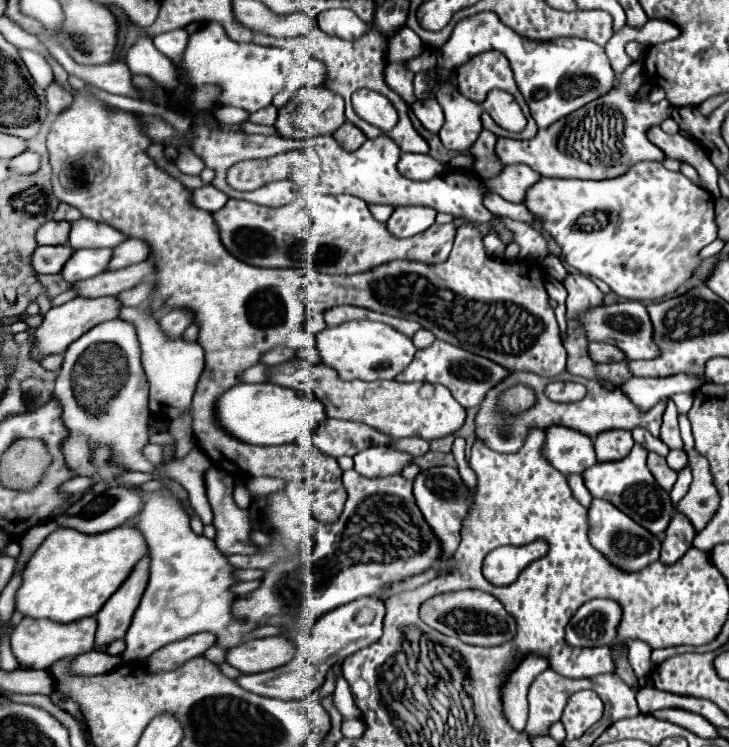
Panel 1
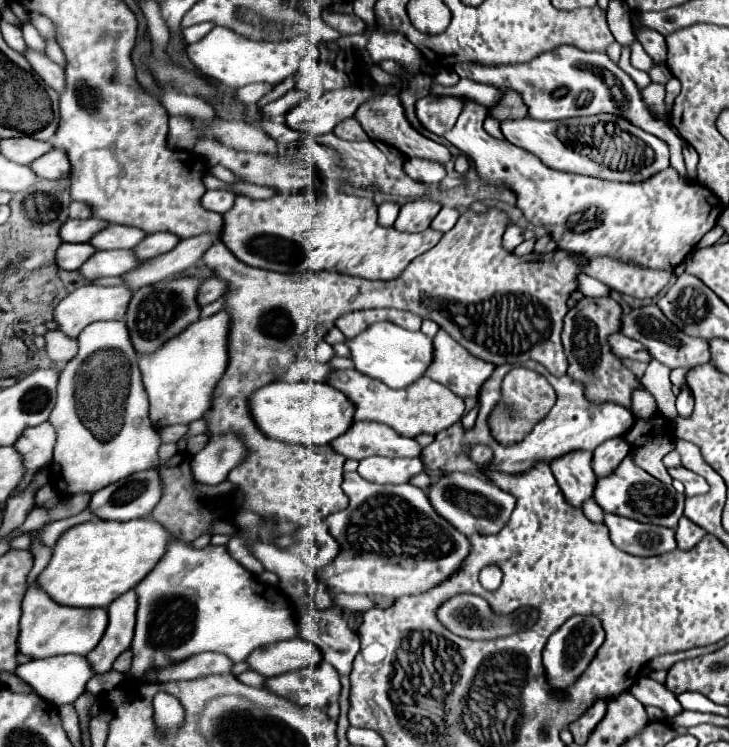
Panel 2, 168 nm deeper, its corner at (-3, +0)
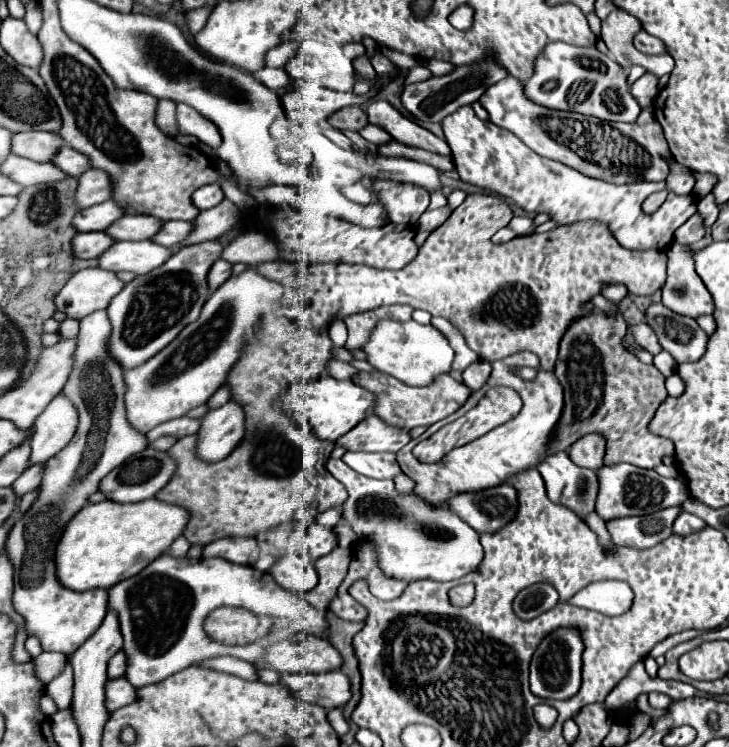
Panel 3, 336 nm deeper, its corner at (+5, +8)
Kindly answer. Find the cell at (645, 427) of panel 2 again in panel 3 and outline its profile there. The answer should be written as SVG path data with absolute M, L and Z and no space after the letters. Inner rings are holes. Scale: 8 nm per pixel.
M591 310L585 316L577 318L573 324L569 324L567 332L561 338L559 344L559 360L555 364L555 376L561 380L565 390L565 408L561 424L557 426L555 440L551 444L551 452L557 450L569 450L573 442L577 442L581 436L589 432L597 432L605 436L607 440L607 464L619 464L629 462L639 468L655 468L661 464L663 456L673 456L675 448L673 442L667 444L665 438L653 434L649 430L649 420L653 420L653 412L657 412L659 404L665 402L667 390L665 390L665 376L655 368L639 362L637 356L627 352L623 346L623 338L627 334L627 324L623 316L617 314L605 314L601 310Z

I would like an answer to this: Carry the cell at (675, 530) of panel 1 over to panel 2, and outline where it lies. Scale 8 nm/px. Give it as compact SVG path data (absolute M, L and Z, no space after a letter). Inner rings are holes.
M681 516L679 526L677 526L677 546L679 546L681 550L691 550L705 534L707 534L707 532L705 532L701 526L697 526L697 524L693 524L689 518Z

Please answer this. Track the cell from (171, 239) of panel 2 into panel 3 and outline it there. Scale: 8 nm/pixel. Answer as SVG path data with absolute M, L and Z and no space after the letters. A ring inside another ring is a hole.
M165 222L161 230L151 238L151 242L167 248L175 248L191 232L191 226L193 226L191 222Z

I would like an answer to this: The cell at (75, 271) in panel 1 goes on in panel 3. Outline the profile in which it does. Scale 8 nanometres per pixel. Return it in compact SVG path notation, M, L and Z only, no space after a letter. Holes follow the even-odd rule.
M151 240L115 242L97 258L99 262L97 266L103 270L113 270L113 272L127 270L133 274L145 274L151 268L159 268L169 256L171 256L169 248L159 246Z

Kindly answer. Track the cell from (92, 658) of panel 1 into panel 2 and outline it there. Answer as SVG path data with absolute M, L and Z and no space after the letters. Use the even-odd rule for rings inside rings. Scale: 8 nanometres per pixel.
M67 654L67 656L31 660L27 664L21 664L15 674L23 682L27 682L37 694L41 694L45 700L61 706L63 704L73 704L85 692L85 684L93 676L93 670L91 670L91 666L89 666L85 656Z

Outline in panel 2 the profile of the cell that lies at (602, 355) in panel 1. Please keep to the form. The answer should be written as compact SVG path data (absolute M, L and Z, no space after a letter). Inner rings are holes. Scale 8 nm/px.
M613 334L609 336L609 344L613 348L613 352L619 358L631 358L631 360L639 360L639 362L651 362L653 356L645 350L645 346L625 334Z

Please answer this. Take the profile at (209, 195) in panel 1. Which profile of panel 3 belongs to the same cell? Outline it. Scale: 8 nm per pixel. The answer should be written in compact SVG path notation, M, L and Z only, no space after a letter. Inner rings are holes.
M219 182L201 186L201 188L197 188L197 190L193 192L193 204L195 204L199 210L209 210L209 208L217 206L223 198L225 198L225 194L223 194Z

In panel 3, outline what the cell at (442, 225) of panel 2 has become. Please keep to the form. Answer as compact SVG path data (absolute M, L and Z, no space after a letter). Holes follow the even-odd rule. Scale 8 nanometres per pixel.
M443 206L443 208L437 208L437 210L427 210L421 220L417 222L417 230L425 230L425 232L433 232L435 228L439 228L451 214L453 210L449 206Z

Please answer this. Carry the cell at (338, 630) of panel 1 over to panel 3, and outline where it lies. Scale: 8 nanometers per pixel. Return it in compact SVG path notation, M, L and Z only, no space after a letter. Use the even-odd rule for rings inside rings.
M343 672L283 674L281 684L285 684L293 694L299 694L305 702L323 708L343 706L351 698L349 680Z

